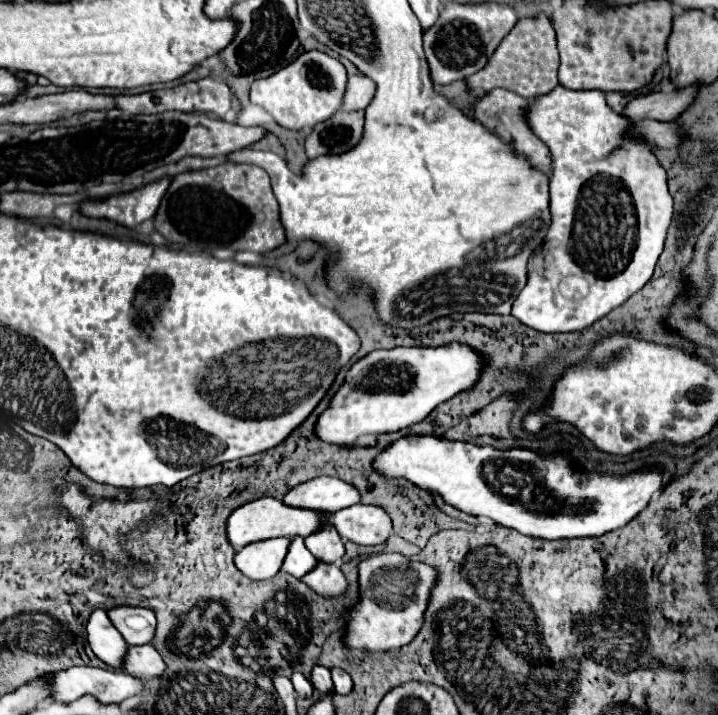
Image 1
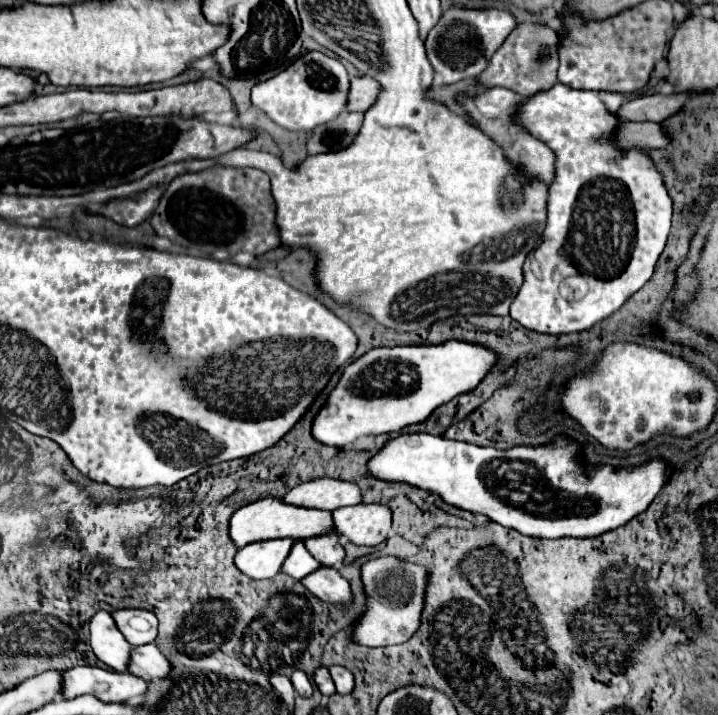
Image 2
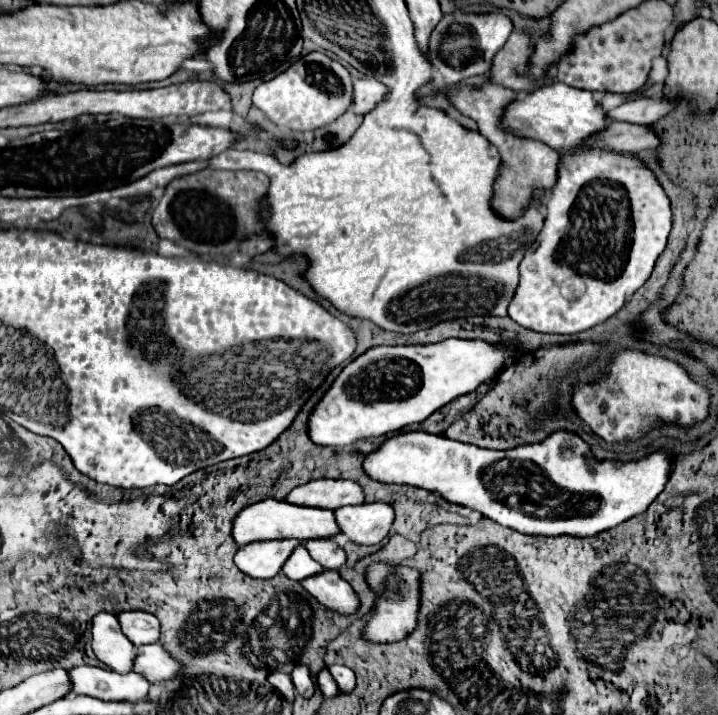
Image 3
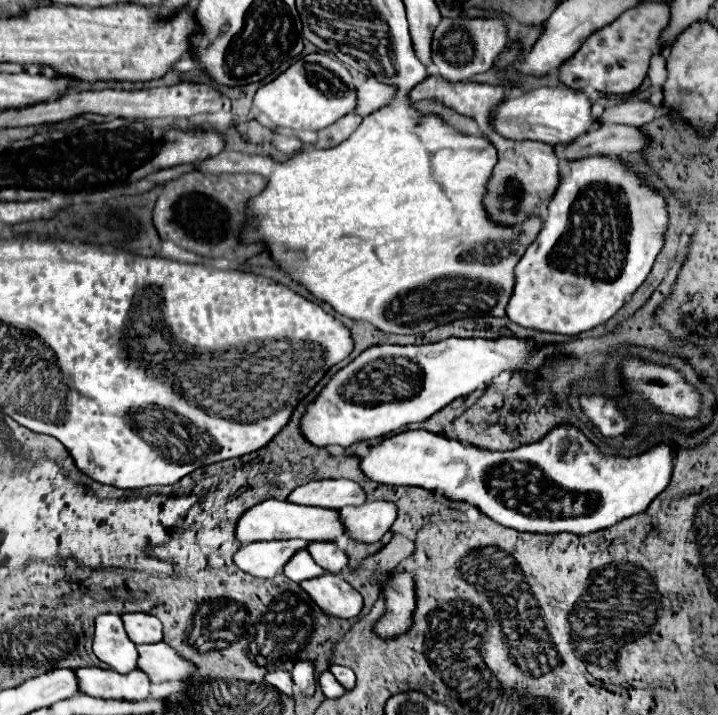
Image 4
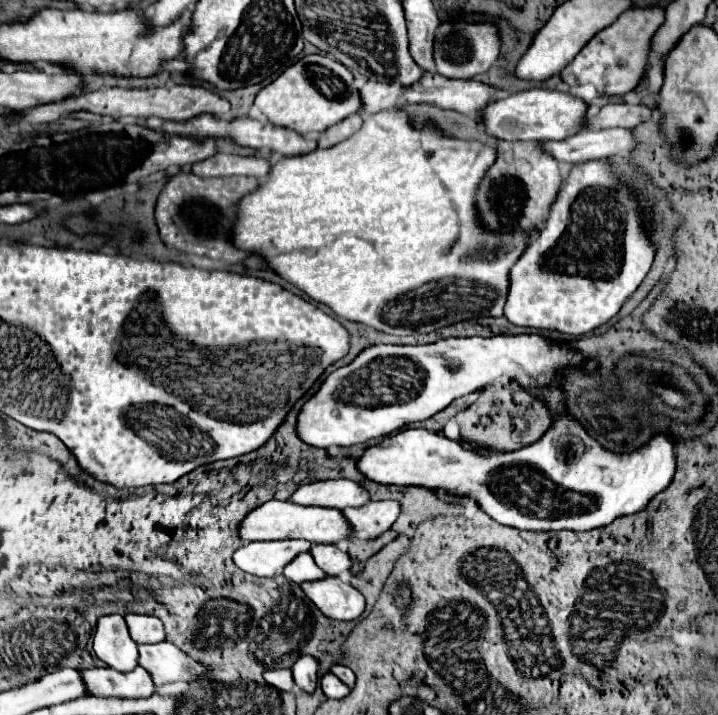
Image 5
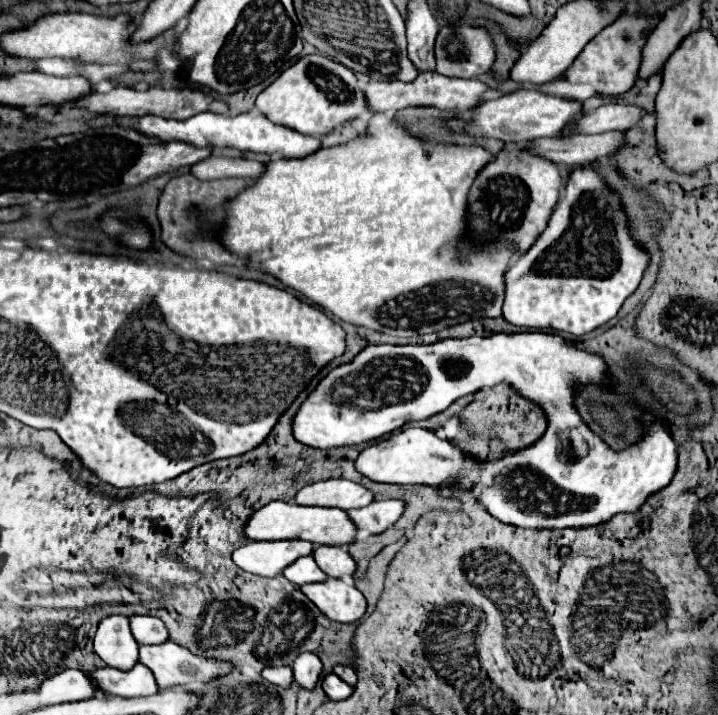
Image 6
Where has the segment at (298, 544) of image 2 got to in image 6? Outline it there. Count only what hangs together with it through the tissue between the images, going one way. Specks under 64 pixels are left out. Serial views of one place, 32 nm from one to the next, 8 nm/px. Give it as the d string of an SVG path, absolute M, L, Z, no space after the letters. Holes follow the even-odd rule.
M302 556L298 558L296 562L292 562L288 568L284 568L284 576L302 586L302 584L308 584L308 582L322 582L326 580L328 576L318 568L318 564L312 560L312 556Z

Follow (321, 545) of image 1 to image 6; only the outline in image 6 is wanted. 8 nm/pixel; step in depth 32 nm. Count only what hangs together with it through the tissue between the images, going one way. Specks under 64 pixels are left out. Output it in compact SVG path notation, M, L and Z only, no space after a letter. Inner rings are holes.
M316 546L312 556L330 578L346 578L356 570L354 558L338 546Z

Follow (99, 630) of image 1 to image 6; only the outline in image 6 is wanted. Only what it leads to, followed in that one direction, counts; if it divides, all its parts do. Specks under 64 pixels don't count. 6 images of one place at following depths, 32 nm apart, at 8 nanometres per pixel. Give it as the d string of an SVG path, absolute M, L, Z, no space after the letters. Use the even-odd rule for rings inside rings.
M106 616L94 636L94 652L116 670L130 670L138 662L138 644L128 632L126 616Z

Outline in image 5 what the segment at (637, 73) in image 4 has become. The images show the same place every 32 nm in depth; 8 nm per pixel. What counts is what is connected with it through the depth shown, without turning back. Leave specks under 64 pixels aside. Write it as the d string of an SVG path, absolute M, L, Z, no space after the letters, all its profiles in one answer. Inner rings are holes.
M660 6L626 10L614 24L606 26L596 36L592 36L590 42L574 56L574 60L568 66L564 66L560 78L566 83L565 88L567 85L592 86L599 95L606 96L622 96L634 90L638 82L644 78L652 38L656 30L664 24L664 18L666 10Z

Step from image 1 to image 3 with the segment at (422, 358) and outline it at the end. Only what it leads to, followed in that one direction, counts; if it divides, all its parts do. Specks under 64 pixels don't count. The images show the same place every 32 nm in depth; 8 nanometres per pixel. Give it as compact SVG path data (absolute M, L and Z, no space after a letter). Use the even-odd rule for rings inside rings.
M450 338L440 344L428 344L428 346L376 346L376 348L370 348L368 352L364 352L362 356L352 360L340 372L340 376L336 378L332 388L326 392L322 402L314 408L310 422L308 422L308 434L310 434L312 442L316 442L316 444L344 448L360 438L384 436L388 432L402 430L408 424L422 422L432 412L436 412L436 408L442 408L444 404L452 402L456 396L474 392L484 380L492 378L504 366L514 362L516 356L512 356L512 352L514 352L514 348L508 348L508 344L492 346L486 342L458 340L458 338Z

